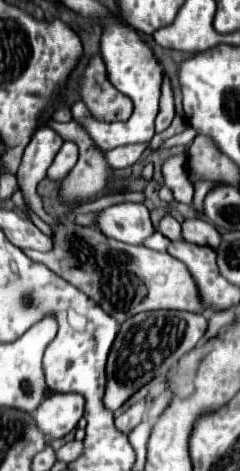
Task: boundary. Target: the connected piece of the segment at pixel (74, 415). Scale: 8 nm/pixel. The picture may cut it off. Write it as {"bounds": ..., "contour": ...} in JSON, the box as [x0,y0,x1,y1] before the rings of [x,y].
{"bounds":[34,393,84,441],"contour":[[[52,393],[44,397],[34,411],[38,427],[46,433],[46,441],[68,435],[84,415],[84,397],[80,393]]]}

